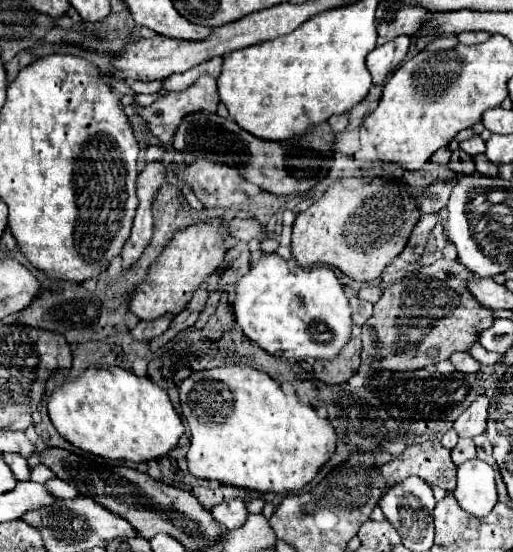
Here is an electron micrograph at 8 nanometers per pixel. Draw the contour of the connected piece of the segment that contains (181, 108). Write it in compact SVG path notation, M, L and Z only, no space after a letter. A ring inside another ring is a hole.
M205 75L199 77L189 89L181 93L169 93L153 105L139 109L139 115L149 123L149 129L159 139L159 143L167 145L171 143L173 133L185 115L195 111L215 113L217 105L217 81Z

